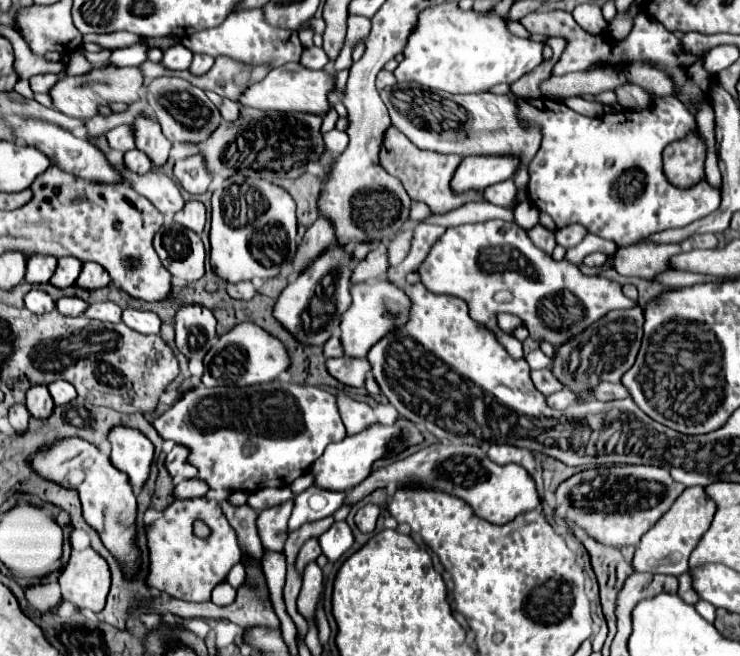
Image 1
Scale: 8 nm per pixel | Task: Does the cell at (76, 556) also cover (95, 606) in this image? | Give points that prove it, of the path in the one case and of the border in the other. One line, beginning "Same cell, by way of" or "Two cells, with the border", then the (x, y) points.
Same cell, by way of (86, 581)

